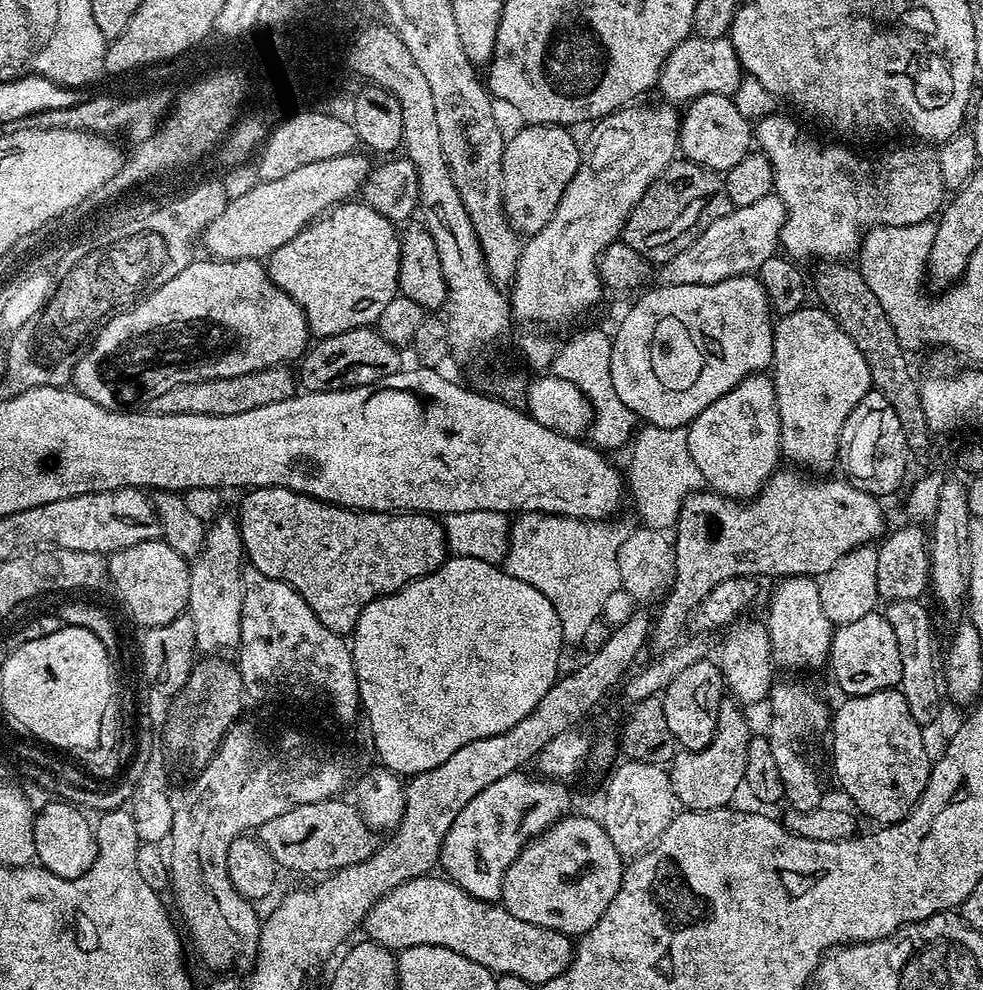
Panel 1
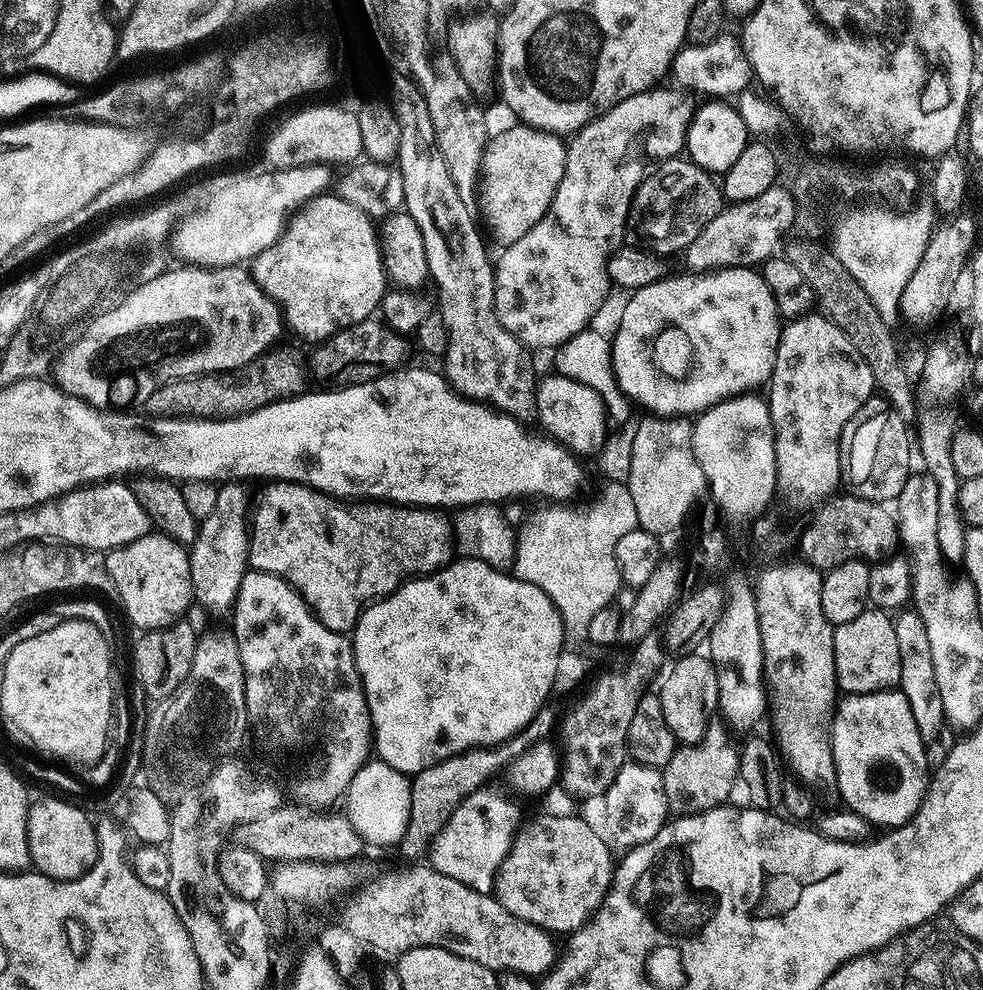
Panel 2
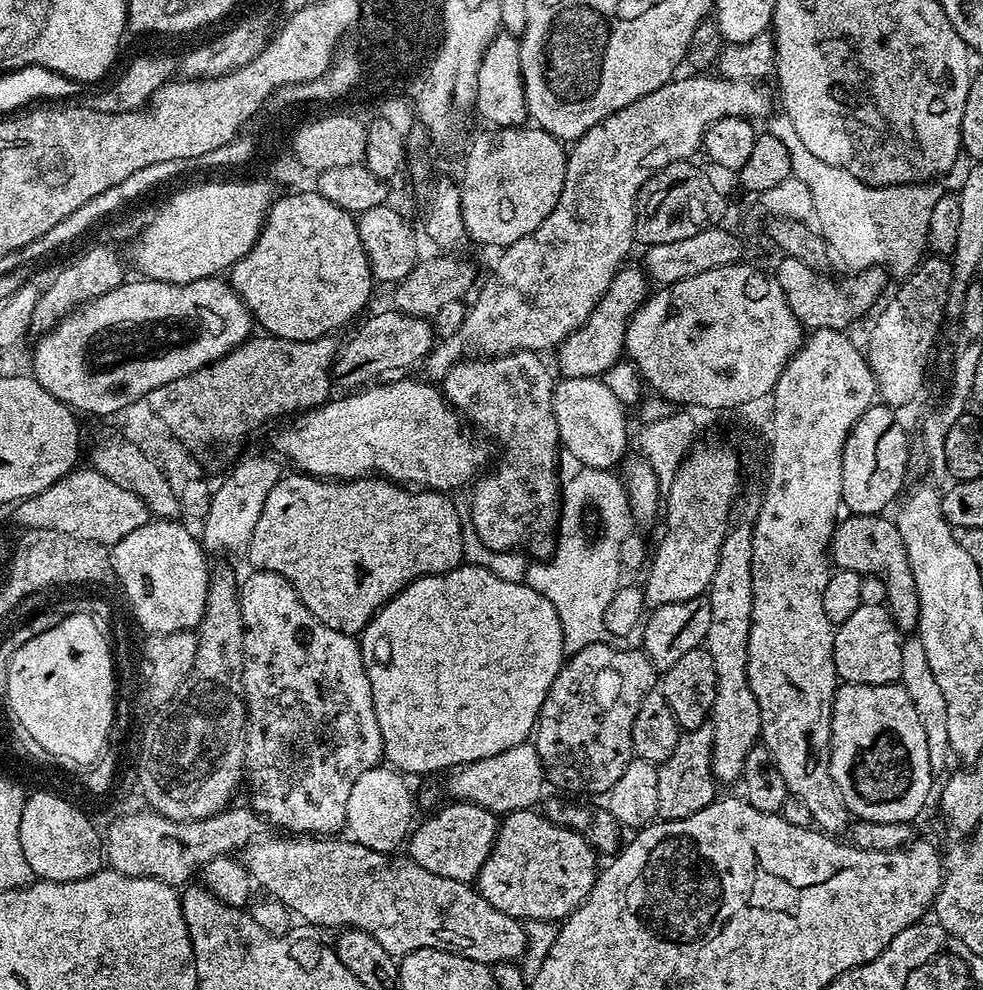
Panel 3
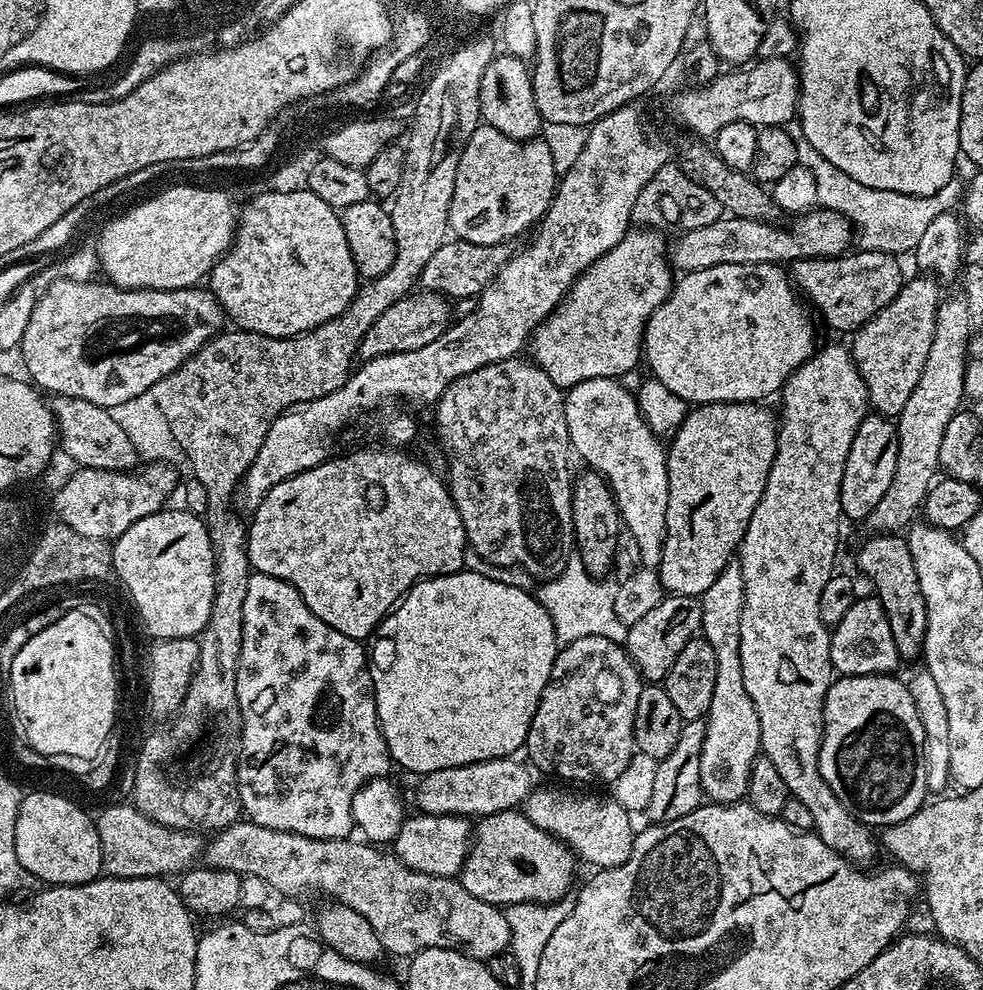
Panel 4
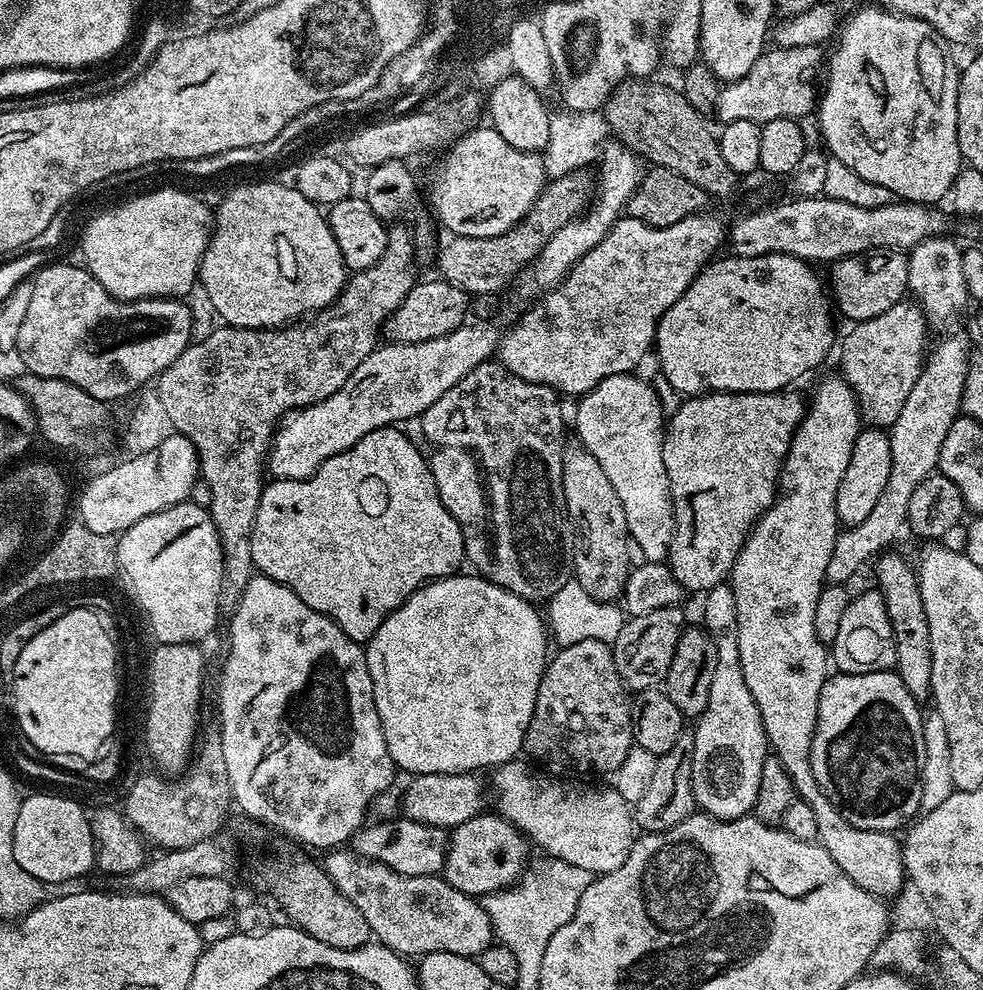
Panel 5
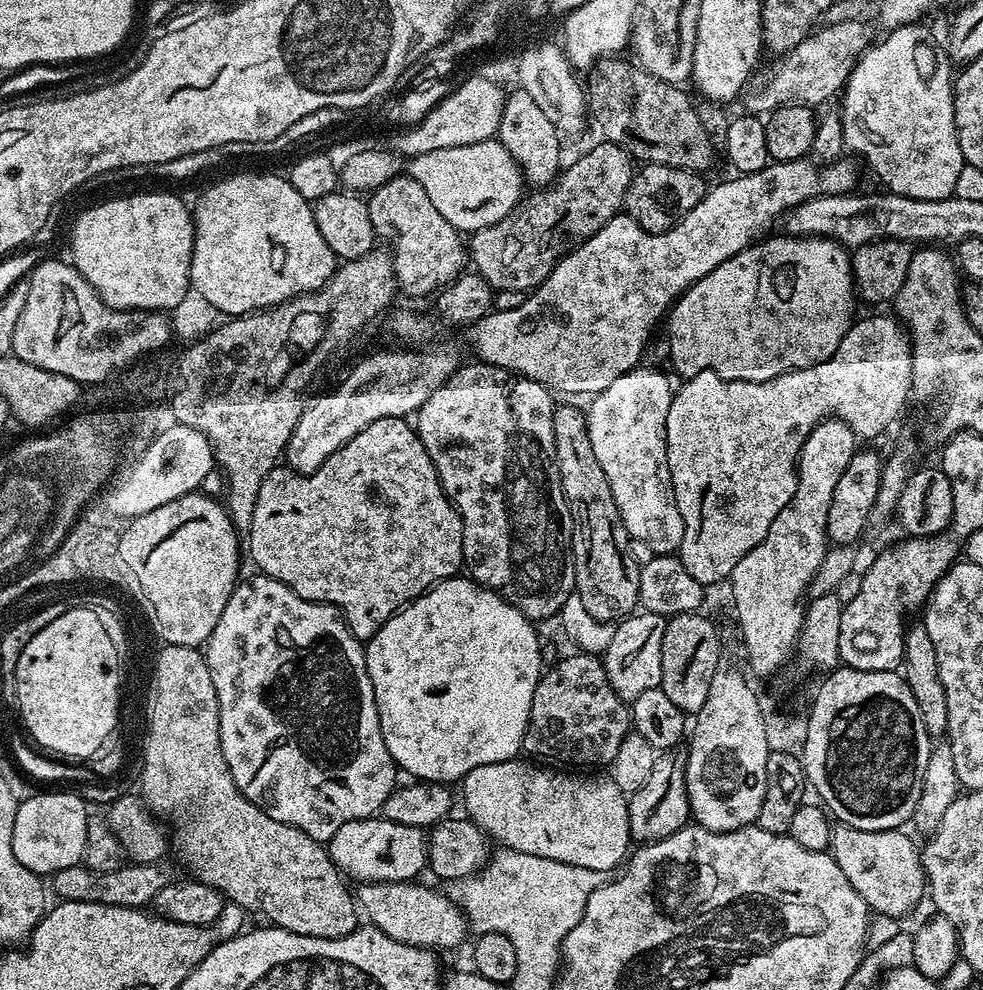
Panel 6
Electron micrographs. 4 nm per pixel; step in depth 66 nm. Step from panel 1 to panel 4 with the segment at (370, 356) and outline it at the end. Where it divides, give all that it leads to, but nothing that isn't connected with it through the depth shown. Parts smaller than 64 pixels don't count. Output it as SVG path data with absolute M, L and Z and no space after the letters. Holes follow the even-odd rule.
M427 290L403 296L390 310L378 314L374 326L366 330L360 343L358 353L361 361L373 360L386 354L402 354L406 350L422 350L422 346L430 346L434 338L438 338L453 323L454 308L445 297L438 292Z

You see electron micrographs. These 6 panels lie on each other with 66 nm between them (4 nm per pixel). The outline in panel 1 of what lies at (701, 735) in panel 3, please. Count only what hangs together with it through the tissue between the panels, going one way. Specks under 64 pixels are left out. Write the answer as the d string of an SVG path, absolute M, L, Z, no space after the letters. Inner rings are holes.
M721 703L716 733L706 747L697 752L680 750L673 756L668 777L673 797L681 809L705 812L726 808L733 803L736 791L741 791L746 774L746 750L754 732L748 729L748 720L739 710L735 703Z

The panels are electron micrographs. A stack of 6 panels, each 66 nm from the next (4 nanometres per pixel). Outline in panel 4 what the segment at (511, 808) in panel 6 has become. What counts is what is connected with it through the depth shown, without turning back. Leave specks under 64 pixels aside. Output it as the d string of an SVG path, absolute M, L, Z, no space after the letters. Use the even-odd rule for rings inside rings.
M539 788L529 792L527 800L522 805L524 815L530 818L530 822L534 822L534 826L546 830L549 836L558 837L563 844L572 849L583 863L585 860L586 863L593 864L591 866L593 869L622 866L626 862L626 858L630 858L634 839L633 817L615 798L608 794L583 796L580 792L567 792L564 788Z

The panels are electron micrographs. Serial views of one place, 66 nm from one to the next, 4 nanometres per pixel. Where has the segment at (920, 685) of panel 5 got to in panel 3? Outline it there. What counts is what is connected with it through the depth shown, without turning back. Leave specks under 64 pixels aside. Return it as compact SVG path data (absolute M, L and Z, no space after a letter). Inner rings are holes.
M845 515L832 531L830 560L837 569L857 572L862 578L876 576L885 584L886 607L901 633L912 634L920 622L918 586L914 586L914 574L902 534L898 526L887 515L874 516Z

